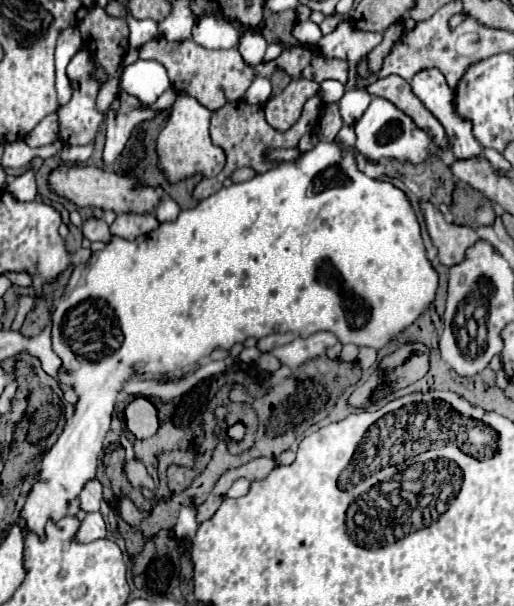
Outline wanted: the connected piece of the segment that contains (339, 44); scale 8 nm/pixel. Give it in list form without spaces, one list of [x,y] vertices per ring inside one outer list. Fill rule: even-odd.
[[[340,23],[330,35],[324,35],[318,49],[328,59],[344,59],[348,63],[348,81],[344,89],[356,87],[356,65],[376,45],[382,43],[382,33],[358,33],[350,23]]]

